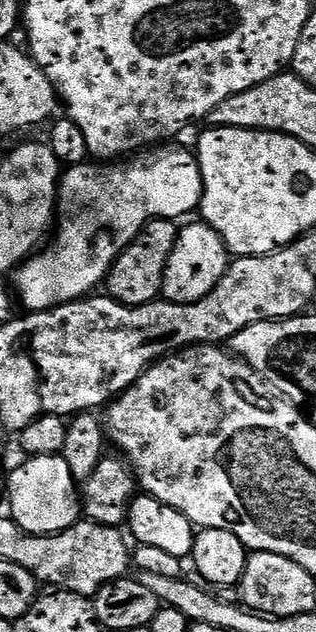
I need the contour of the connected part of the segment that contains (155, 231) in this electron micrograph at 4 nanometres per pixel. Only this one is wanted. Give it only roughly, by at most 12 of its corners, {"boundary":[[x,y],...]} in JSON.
{"boundary":[[154,218],[113,262],[108,297],[158,301],[179,226]]}

